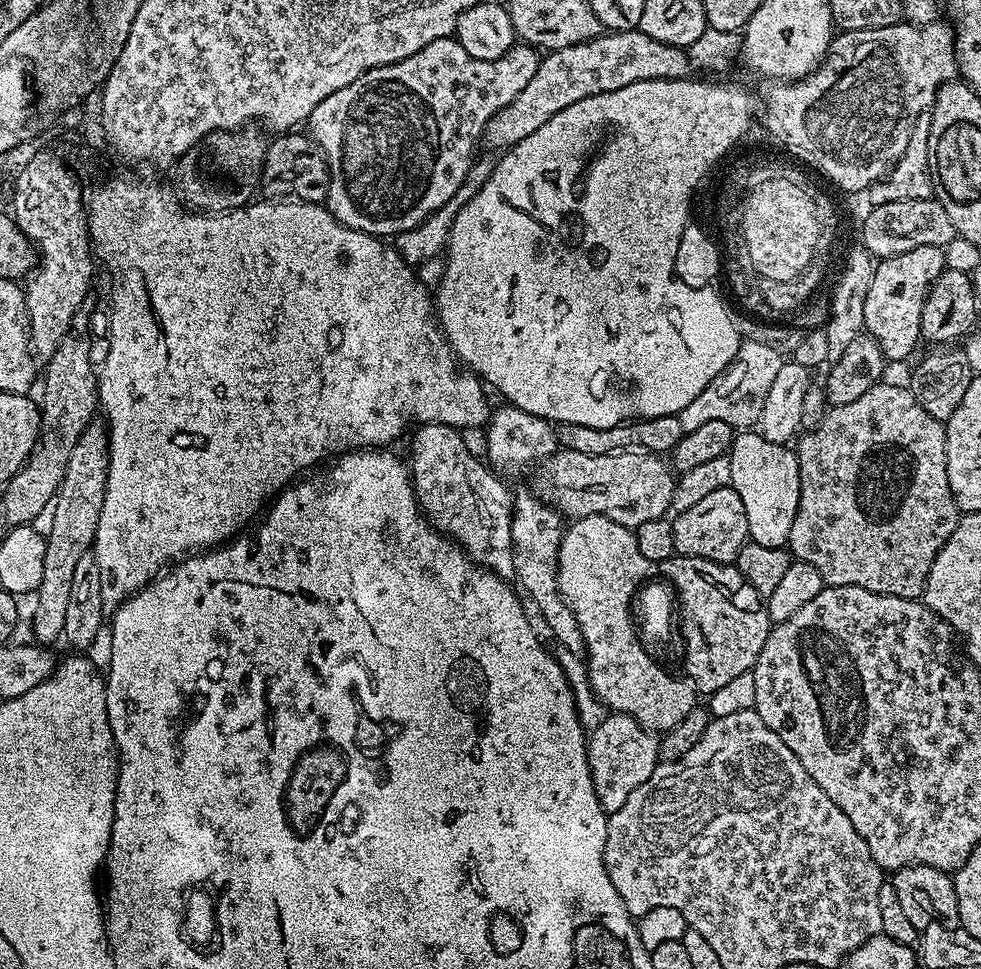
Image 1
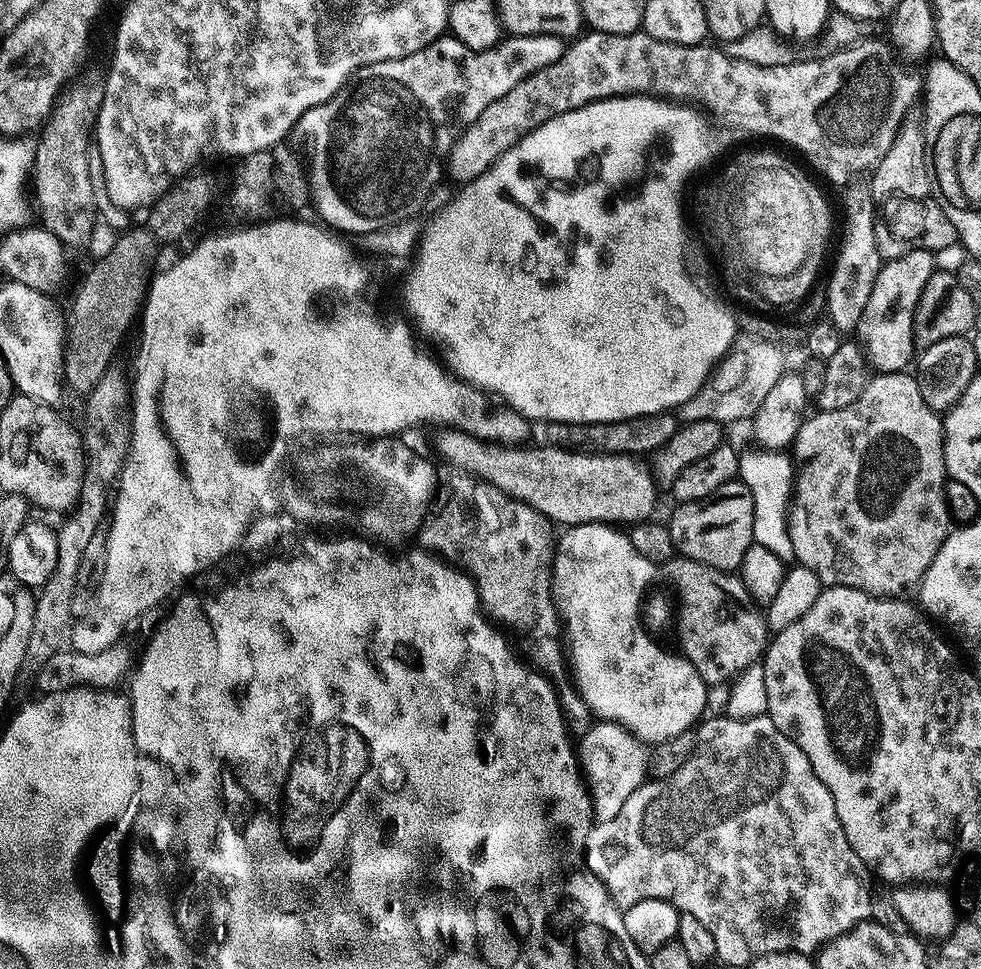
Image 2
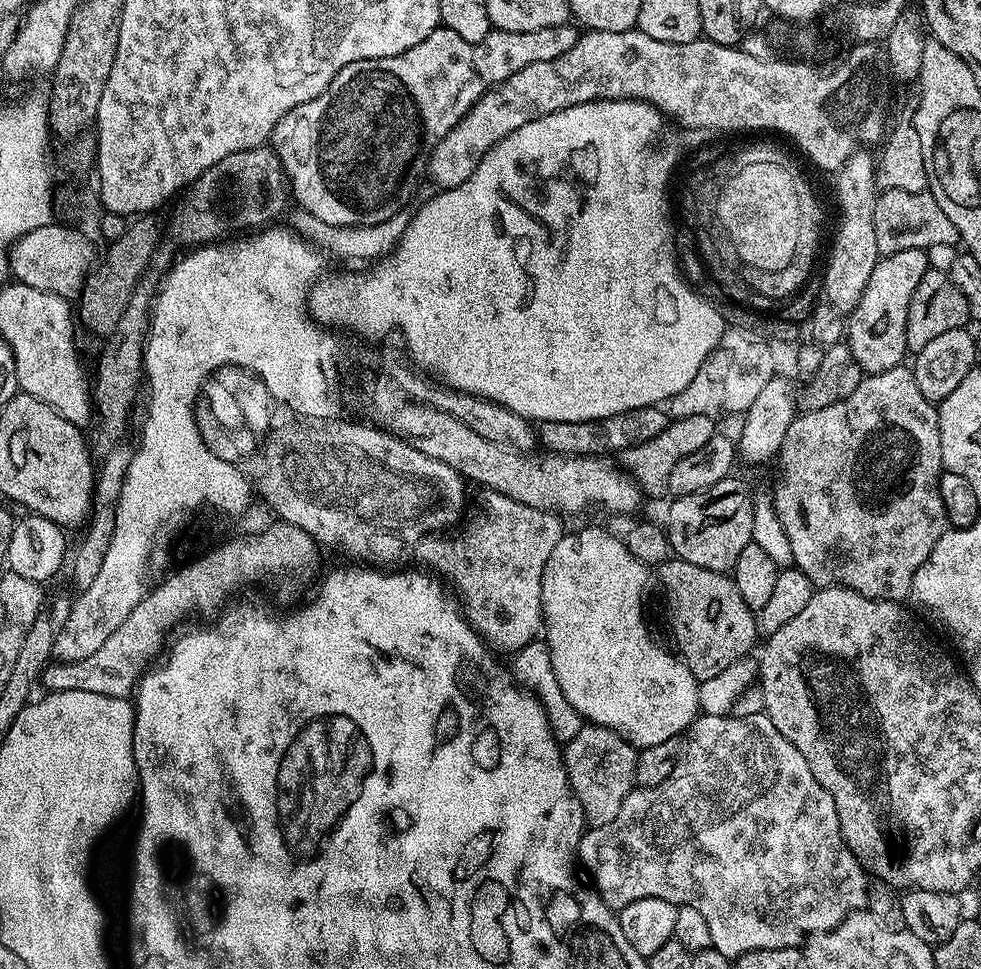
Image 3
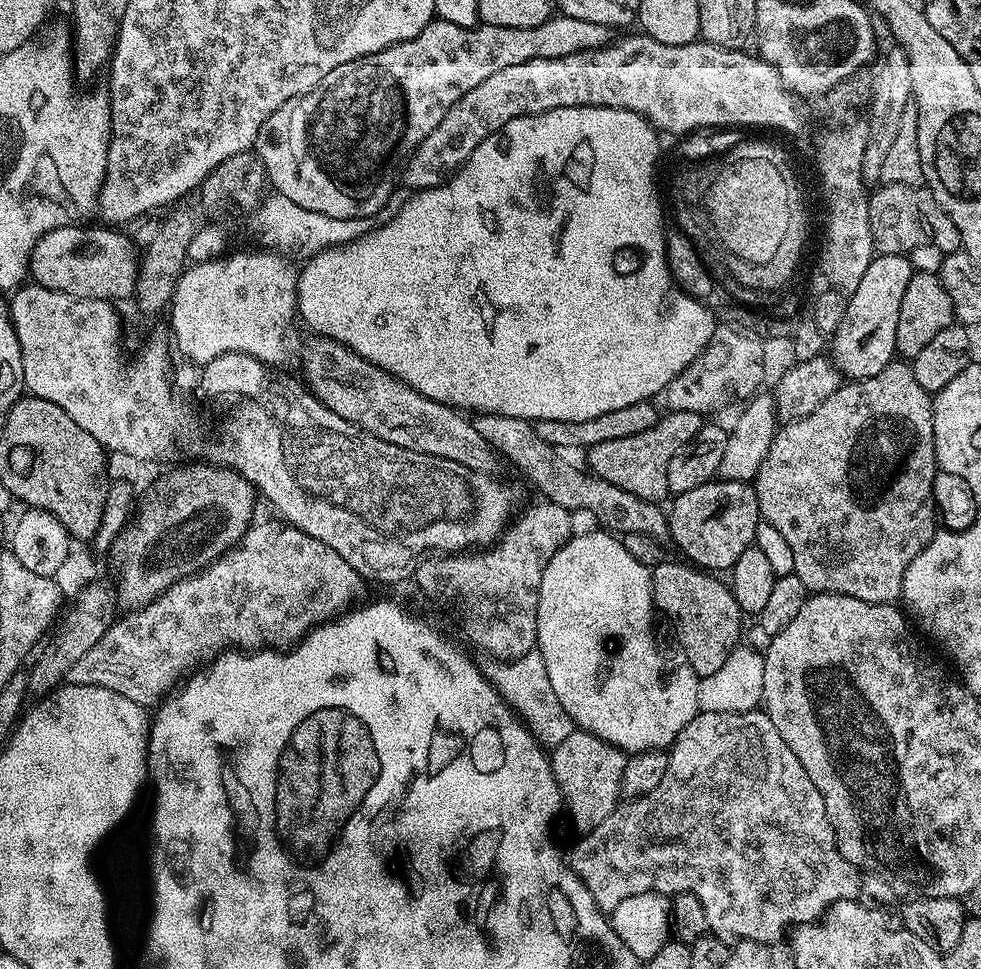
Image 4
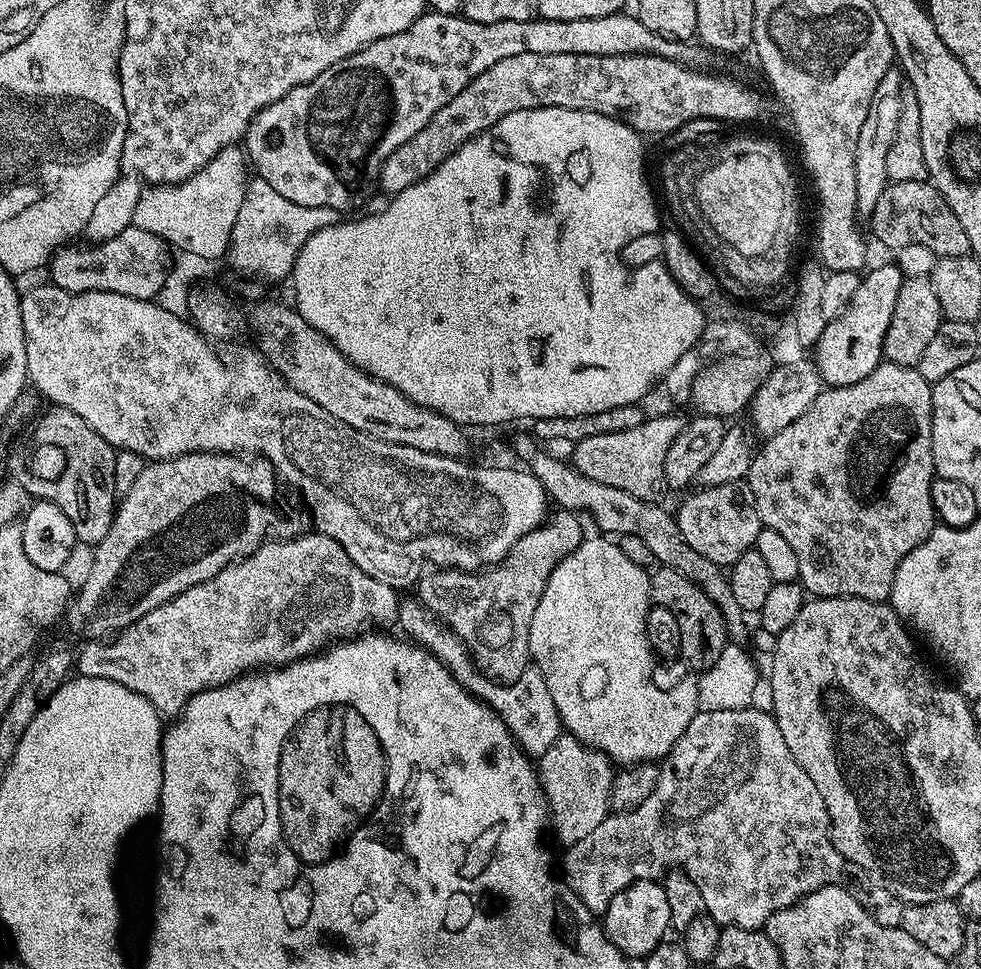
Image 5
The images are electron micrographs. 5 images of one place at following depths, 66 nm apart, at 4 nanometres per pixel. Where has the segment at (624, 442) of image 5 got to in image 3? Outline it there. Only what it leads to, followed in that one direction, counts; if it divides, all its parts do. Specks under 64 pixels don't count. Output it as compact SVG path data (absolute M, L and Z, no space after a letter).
M694 414L681 420L673 419L666 426L666 430L658 434L658 438L650 438L650 442L630 446L619 453L619 467L635 478L636 484L645 497L667 497L670 473L674 470L674 466L678 466L678 462L682 462L686 454L694 454L694 450L702 450L702 446L706 446L706 442L710 442L710 438L717 435L716 424L717 421L713 417L702 414Z

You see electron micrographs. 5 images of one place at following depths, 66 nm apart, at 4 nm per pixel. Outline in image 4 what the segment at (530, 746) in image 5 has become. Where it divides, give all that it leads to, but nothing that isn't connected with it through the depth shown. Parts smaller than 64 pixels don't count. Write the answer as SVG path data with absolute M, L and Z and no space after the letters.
M533 650L522 658L511 661L497 661L489 659L482 666L484 675L492 685L502 694L504 700L516 713L532 733L536 740L546 748L553 748L561 744L576 730L573 720L562 707L554 686L550 683L550 676L546 671L545 660L538 650Z

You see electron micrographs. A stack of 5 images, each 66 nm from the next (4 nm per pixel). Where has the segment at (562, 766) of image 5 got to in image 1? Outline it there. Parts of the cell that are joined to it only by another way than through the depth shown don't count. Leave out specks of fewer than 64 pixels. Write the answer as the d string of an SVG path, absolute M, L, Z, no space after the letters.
M612 712L588 736L588 765L604 811L611 814L622 810L626 798L654 774L660 759L659 739L649 729L643 728L634 718L621 712Z

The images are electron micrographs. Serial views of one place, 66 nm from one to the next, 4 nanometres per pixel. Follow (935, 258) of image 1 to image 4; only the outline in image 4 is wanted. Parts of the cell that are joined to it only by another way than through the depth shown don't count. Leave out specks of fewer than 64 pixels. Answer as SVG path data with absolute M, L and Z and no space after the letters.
M873 255L870 266L866 266L866 274L862 274L862 282L858 282L858 286L847 297L846 314L842 318L838 330L831 333L830 336L830 359L848 380L874 378L874 374L882 374L882 370L886 370L886 366L893 363L894 357L897 355L898 310L902 307L902 297L906 294L906 286L910 286L913 271L911 259L907 255Z

